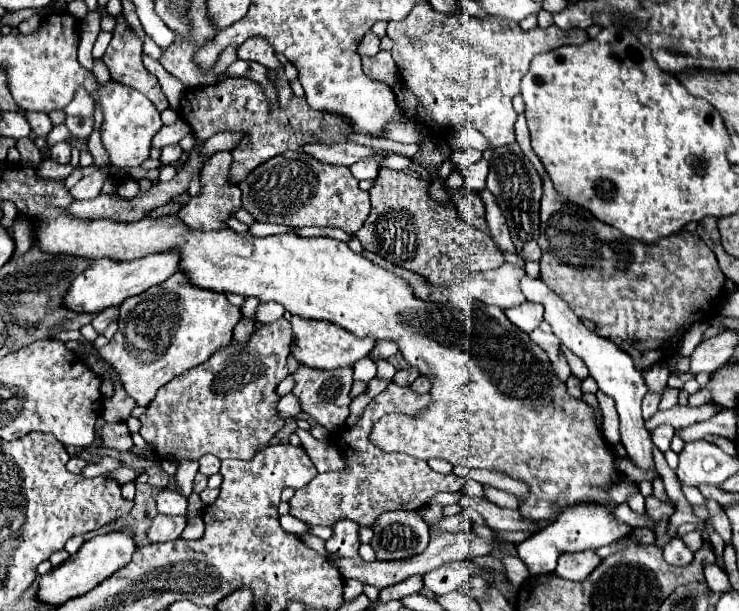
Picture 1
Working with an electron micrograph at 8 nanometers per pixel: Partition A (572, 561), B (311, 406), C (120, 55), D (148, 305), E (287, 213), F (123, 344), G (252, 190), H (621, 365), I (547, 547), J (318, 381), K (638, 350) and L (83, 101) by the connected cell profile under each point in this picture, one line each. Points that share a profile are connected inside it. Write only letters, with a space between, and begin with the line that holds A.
A
B J
C
D F
E G
H
I
K
L

